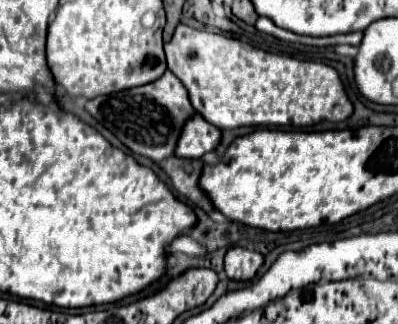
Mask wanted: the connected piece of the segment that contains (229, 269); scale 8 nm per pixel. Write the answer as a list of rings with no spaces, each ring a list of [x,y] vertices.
[[[230,247],[224,257],[224,271],[230,279],[246,281],[256,275],[264,257],[258,251],[250,251],[244,247]]]

